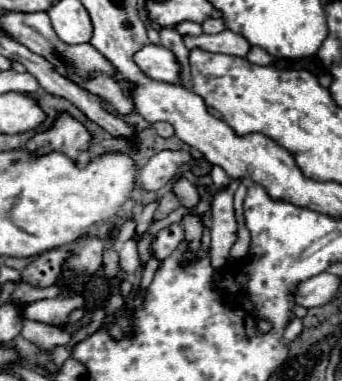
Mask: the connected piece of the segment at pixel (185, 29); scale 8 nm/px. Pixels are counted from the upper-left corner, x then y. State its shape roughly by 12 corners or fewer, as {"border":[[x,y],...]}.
{"border":[[192,21],[174,27],[180,35],[200,35],[202,27]]}

